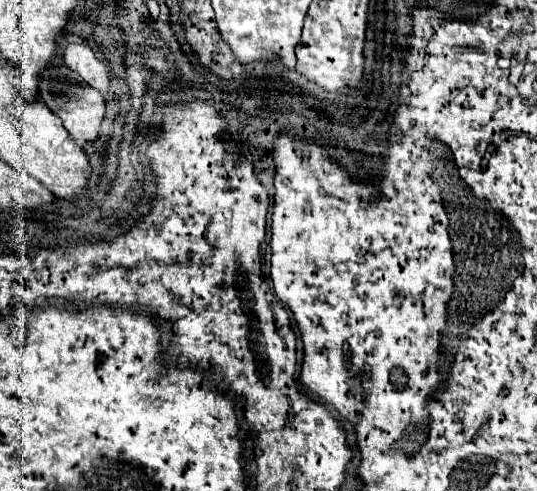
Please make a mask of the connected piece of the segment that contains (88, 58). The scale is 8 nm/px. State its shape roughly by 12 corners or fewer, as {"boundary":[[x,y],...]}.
{"boundary":[[67,44],[63,62],[107,94],[109,66],[85,44]]}

